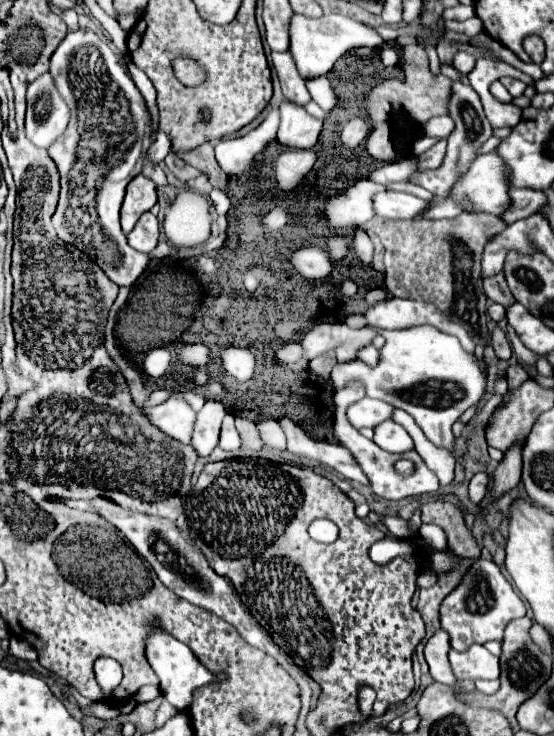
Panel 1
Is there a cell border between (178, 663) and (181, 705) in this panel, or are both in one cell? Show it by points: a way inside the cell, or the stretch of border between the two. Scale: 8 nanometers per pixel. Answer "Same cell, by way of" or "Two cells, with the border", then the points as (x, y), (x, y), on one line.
Same cell, by way of (177, 684)

